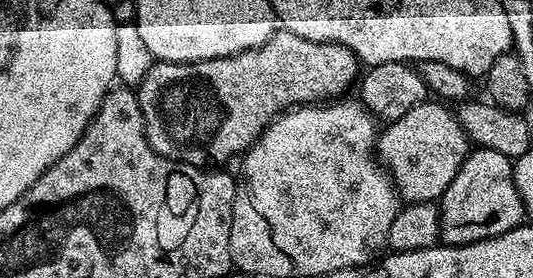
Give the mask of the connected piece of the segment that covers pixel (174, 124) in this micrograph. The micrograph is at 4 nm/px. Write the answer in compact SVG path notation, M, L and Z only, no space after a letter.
M279 28L257 49L233 56L200 62L152 61L137 93L153 152L177 163L215 168L223 164L219 162L238 159L283 111L342 99L360 74L359 58L349 48L305 40Z

